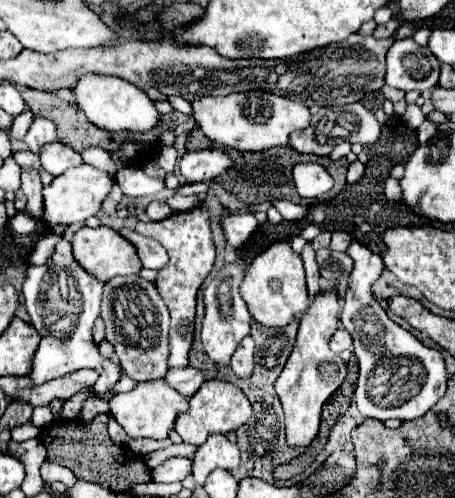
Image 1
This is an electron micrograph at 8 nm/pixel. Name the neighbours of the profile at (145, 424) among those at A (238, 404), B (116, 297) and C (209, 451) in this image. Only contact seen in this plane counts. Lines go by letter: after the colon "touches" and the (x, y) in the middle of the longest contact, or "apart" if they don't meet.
A: touches (181, 412)
B: touches (155, 378)
C: apart

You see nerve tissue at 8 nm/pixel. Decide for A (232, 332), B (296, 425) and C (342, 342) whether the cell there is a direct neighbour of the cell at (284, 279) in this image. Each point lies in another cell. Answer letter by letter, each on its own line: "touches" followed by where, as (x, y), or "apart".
A: touches (241, 294)
B: touches (307, 308)
C: apart

